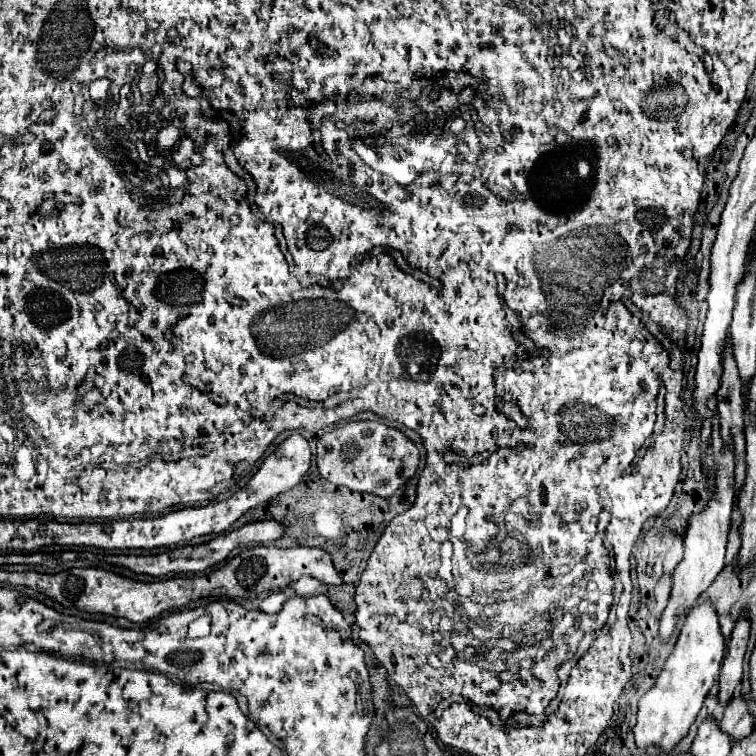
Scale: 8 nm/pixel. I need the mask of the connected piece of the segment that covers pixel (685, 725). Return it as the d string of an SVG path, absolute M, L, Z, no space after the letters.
M706 601L690 609L676 647L666 659L654 687L638 701L638 723L632 731L640 751L646 751L650 745L658 745L662 747L662 751L672 751L676 743L688 733L704 703L704 697L714 685L714 677L720 671L724 649L726 639L720 631L720 621L714 603Z

